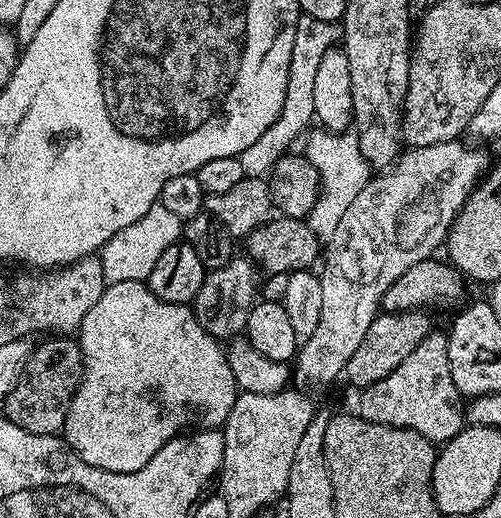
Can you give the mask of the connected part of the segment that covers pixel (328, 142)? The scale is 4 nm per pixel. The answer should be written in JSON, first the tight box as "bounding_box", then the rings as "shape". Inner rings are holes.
{"bounding_box":[304,129,372,239],"shape":[[[325,129],[317,130],[307,136],[309,139],[304,148],[304,154],[316,167],[322,184],[317,203],[309,212],[306,220],[308,226],[315,231],[318,237],[326,239],[332,236],[341,216],[346,213],[347,207],[354,203],[358,192],[362,191],[362,187],[368,180],[371,180],[372,168],[362,155],[360,143],[353,132],[332,133]]]}

